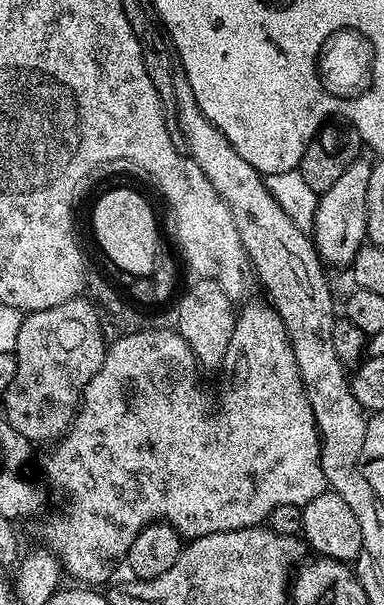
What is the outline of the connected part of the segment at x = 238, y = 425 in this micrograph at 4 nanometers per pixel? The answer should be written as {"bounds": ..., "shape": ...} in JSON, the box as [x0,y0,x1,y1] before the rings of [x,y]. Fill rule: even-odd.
{"bounds":[44,303,327,586],"shape":[[[246,303],[245,309],[236,313],[237,325],[231,334],[229,349],[225,355],[225,364],[229,368],[229,385],[221,392],[221,401],[217,408],[209,409],[201,388],[197,385],[199,365],[193,356],[193,351],[187,346],[180,332],[170,330],[164,332],[161,328],[153,328],[150,332],[129,332],[117,341],[108,345],[103,366],[87,382],[85,391],[81,394],[81,407],[73,417],[69,431],[52,445],[53,453],[45,460],[45,472],[49,480],[57,488],[62,488],[73,499],[73,505],[66,516],[53,520],[49,524],[49,533],[44,543],[56,553],[64,571],[74,576],[74,581],[85,586],[99,586],[113,572],[116,560],[124,561],[129,554],[131,542],[148,524],[164,522],[169,524],[186,541],[196,536],[206,536],[216,532],[230,532],[236,528],[255,528],[264,525],[275,506],[304,506],[311,498],[319,498],[327,490],[325,475],[321,469],[321,437],[317,435],[317,423],[311,414],[311,402],[307,402],[307,394],[303,386],[303,378],[299,374],[299,366],[295,362],[295,354],[291,350],[289,335],[285,324],[279,318],[277,309],[265,304]]]}

